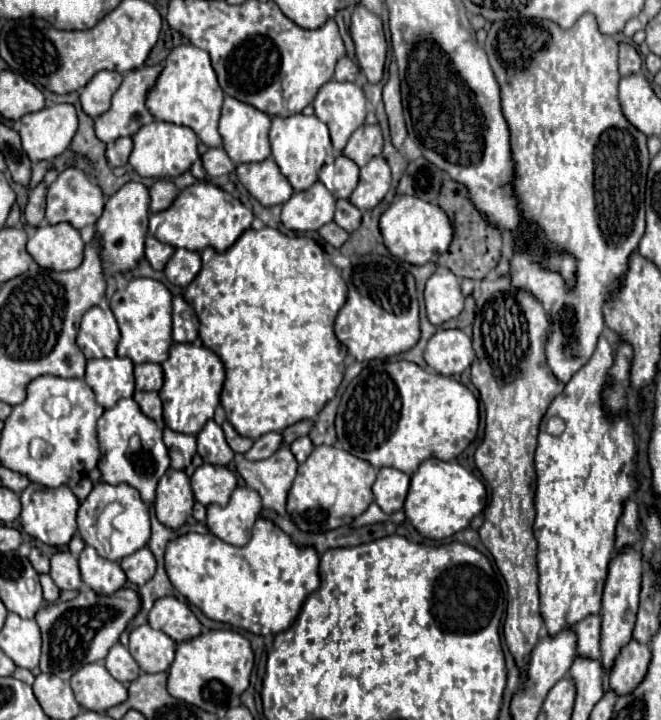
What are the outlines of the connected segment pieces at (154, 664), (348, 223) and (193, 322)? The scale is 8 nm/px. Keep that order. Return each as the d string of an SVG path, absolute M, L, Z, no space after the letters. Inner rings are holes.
M143 624L131 630L129 652L145 672L167 672L173 656L175 642L161 630L153 630L149 624Z
M337 200L337 210L335 210L335 222L347 230L349 234L355 232L361 224L361 210L353 206L349 200Z
M175 296L173 298L173 342L177 344L197 342L197 330L199 330L199 320L193 308L183 300L183 296Z

